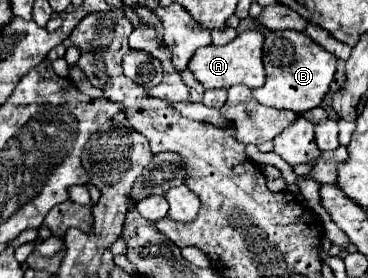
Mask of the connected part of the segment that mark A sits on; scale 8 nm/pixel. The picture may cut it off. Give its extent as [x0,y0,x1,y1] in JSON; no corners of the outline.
[189,30,265,90]

